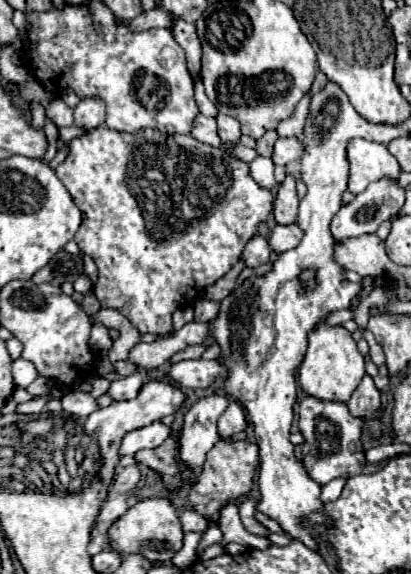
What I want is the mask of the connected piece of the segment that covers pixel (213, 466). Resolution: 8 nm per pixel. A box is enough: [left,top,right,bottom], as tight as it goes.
[188,440,260,524]

